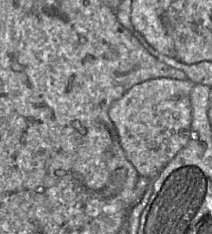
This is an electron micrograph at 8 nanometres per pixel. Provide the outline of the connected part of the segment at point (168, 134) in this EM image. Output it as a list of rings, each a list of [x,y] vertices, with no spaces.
[[[156,78],[131,87],[121,98],[113,102],[109,118],[113,122],[126,158],[140,177],[153,180],[168,162],[186,146],[191,126],[190,94],[195,84],[189,79]]]

